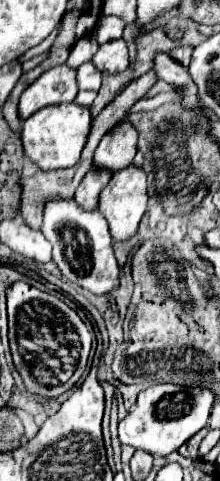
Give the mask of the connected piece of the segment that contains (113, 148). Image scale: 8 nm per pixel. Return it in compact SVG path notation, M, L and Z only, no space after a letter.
M128 120L114 126L100 140L94 154L94 164L110 170L122 170L130 166L136 154L136 142L138 142L138 132Z

